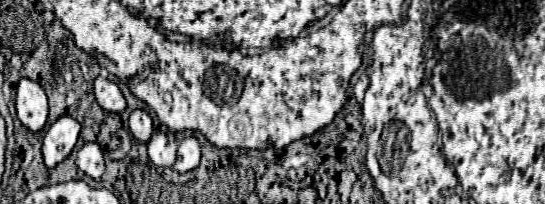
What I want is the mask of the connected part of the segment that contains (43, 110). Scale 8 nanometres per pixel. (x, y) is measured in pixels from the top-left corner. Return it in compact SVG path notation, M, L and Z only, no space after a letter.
M22 78L16 86L18 120L32 132L40 132L48 120L48 100L38 82Z

